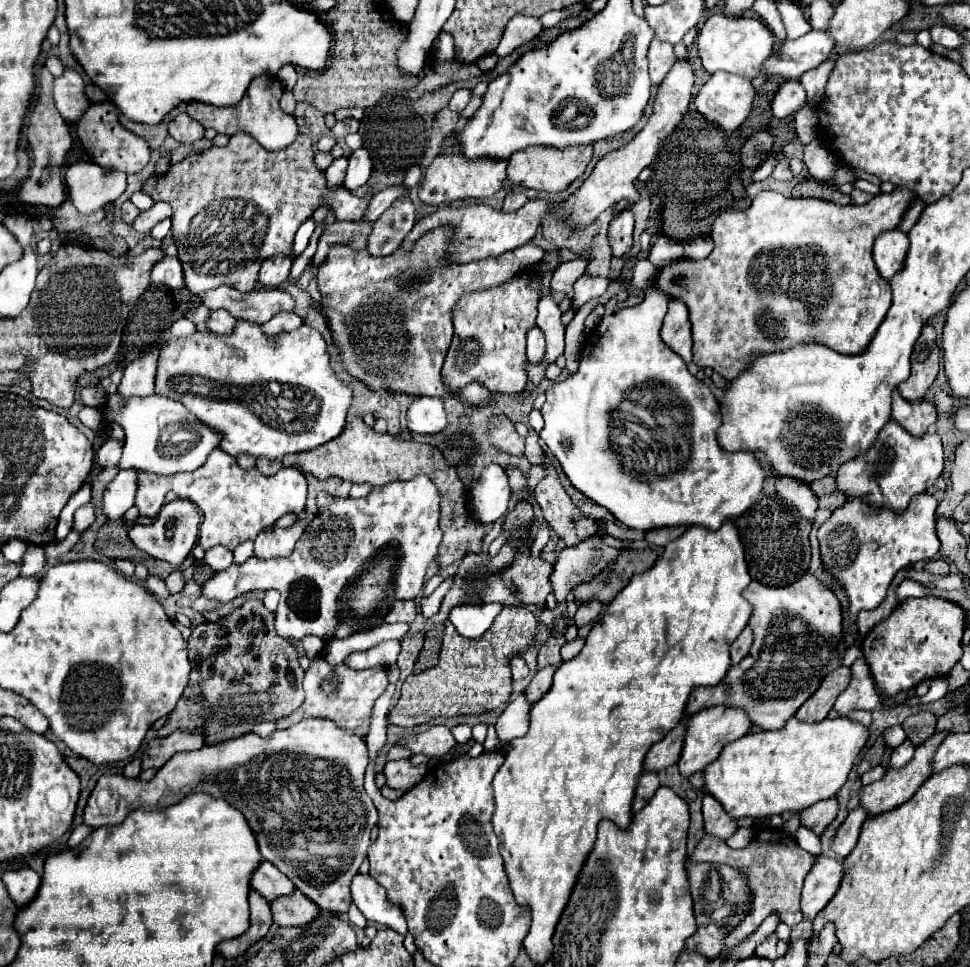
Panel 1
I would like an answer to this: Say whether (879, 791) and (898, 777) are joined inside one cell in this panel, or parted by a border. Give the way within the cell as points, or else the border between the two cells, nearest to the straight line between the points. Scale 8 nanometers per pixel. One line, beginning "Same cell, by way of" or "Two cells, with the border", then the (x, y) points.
Same cell, by way of (890, 785)

